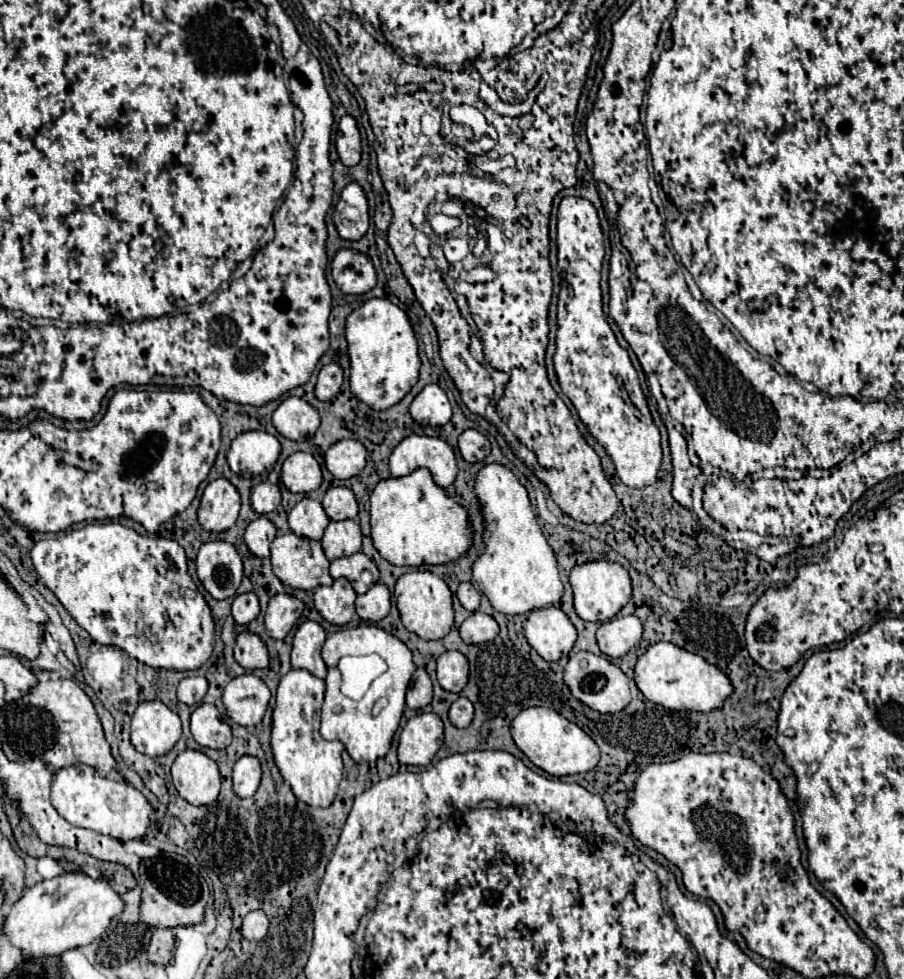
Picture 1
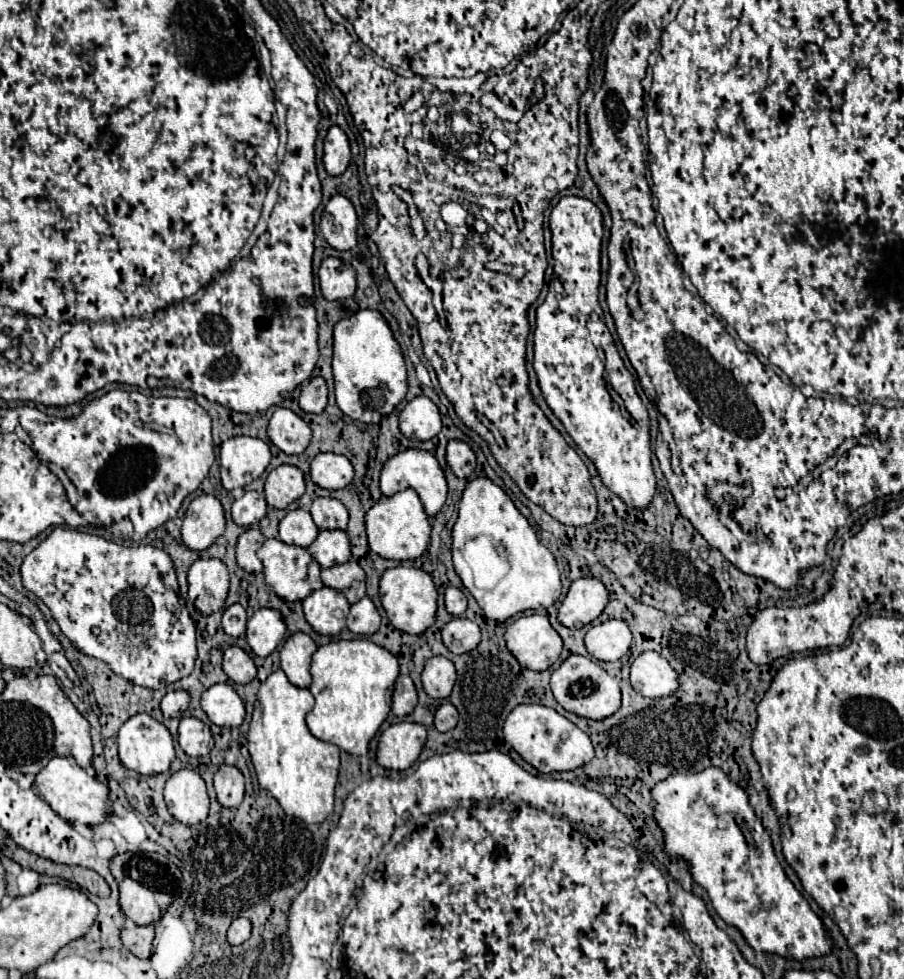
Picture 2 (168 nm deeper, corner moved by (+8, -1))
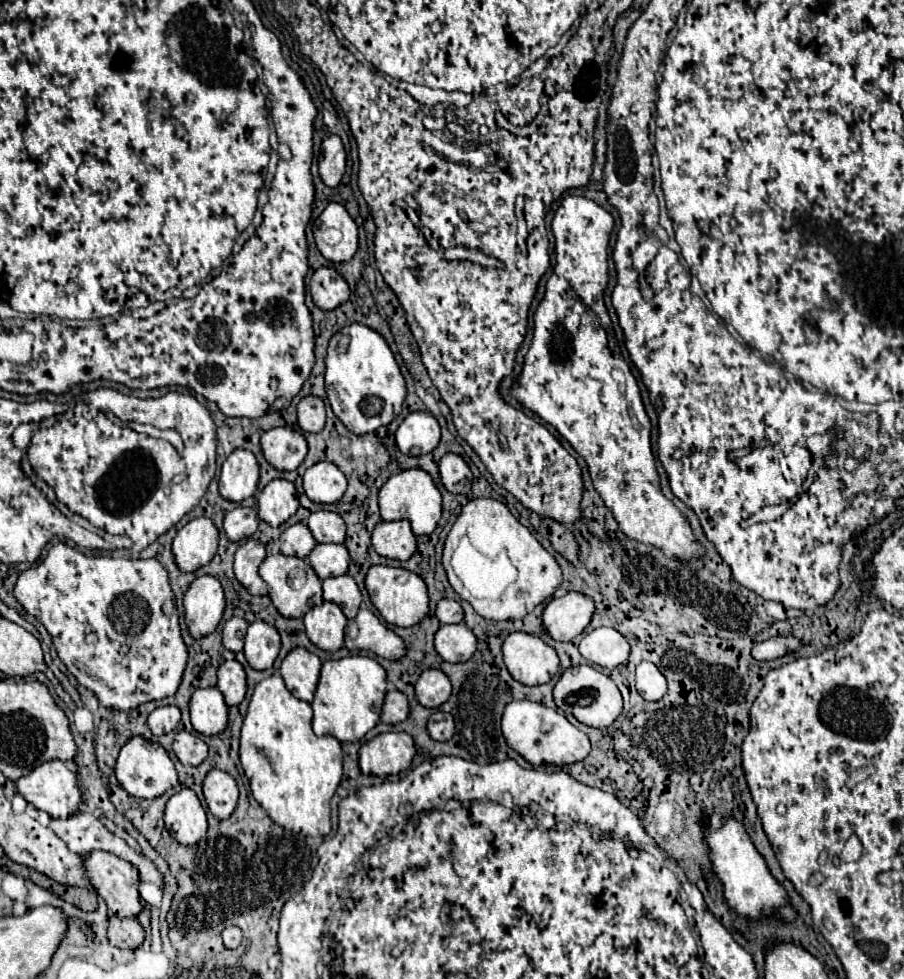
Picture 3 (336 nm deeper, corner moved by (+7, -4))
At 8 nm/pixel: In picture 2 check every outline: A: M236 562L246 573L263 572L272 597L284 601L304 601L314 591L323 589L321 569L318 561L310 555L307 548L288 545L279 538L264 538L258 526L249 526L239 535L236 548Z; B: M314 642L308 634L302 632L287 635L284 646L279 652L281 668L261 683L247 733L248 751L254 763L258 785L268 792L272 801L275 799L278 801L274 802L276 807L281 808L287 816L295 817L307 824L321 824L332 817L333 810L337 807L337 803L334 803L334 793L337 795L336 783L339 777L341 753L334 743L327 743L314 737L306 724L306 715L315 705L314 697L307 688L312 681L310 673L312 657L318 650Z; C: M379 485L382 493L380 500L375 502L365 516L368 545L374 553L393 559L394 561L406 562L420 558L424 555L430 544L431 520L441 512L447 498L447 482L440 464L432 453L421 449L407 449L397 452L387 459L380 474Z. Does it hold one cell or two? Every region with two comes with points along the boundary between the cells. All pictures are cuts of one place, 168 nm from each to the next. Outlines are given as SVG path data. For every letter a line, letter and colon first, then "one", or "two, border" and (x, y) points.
A: two, border (265, 539), (256, 551), (256, 556), (262, 563), (263, 571)
B: two, border (281, 668), (285, 676), (295, 686), (306, 688)
C: two, border (382, 496), (389, 496), (399, 490), (411, 488), (419, 498), (422, 508), (430, 520)

